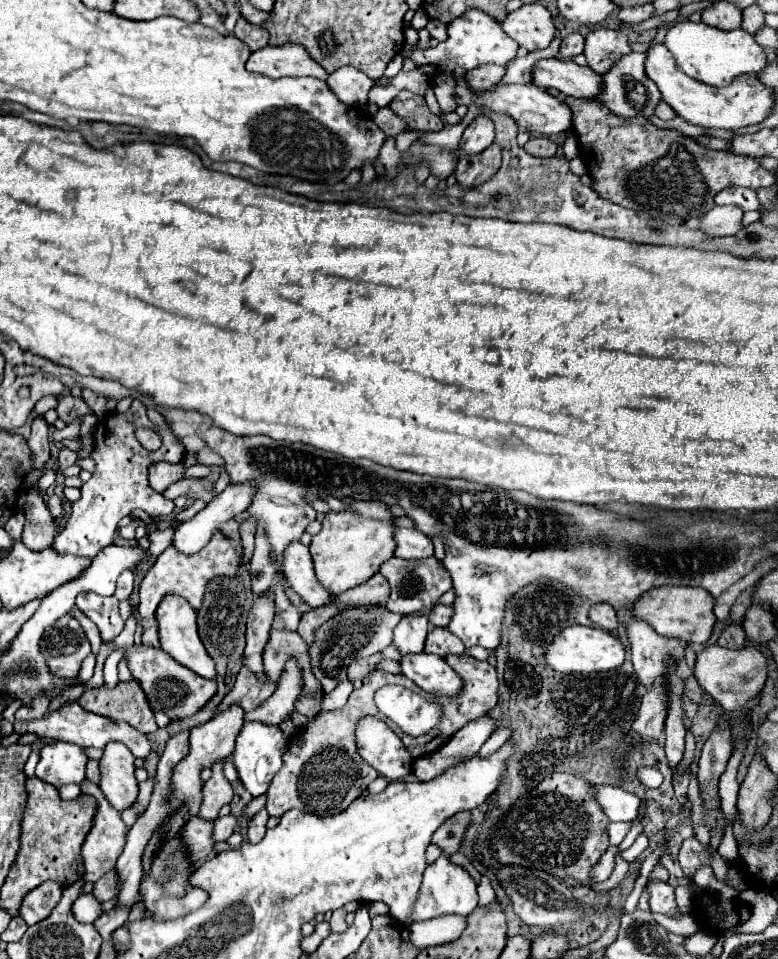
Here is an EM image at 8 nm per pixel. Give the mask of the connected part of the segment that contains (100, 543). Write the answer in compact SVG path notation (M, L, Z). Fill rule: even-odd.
M132 401L132 407L124 415L108 415L96 429L96 449L92 451L92 459L96 461L96 469L88 483L82 485L82 495L72 503L72 515L66 521L66 527L56 535L52 549L60 555L76 555L76 557L96 557L104 547L110 545L110 533L116 531L116 525L122 517L130 515L134 509L146 511L150 517L170 515L174 503L164 495L156 493L148 485L148 465L156 461L180 463L184 459L182 443L172 435L166 423L154 425L146 417L146 407L140 401ZM138 427L152 427L162 435L162 447L154 453L142 449L136 441L134 431Z

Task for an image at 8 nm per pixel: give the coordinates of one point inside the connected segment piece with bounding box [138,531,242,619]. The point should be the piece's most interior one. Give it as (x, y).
(185, 575)

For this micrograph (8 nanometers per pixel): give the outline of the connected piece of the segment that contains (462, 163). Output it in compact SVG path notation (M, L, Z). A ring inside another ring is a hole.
M492 143L482 153L460 157L458 165L456 165L456 179L464 187L480 185L496 173L496 169L500 167L500 161L502 161L500 147L496 143Z

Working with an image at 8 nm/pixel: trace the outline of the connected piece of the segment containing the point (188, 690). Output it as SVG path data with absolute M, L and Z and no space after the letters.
M134 643L130 647L116 647L124 651L124 659L128 661L128 669L132 677L140 683L142 691L146 693L146 699L154 711L166 713L170 719L184 719L194 715L204 703L216 693L216 681L200 677L192 673L190 669L176 663L168 653L164 653L160 647Z

